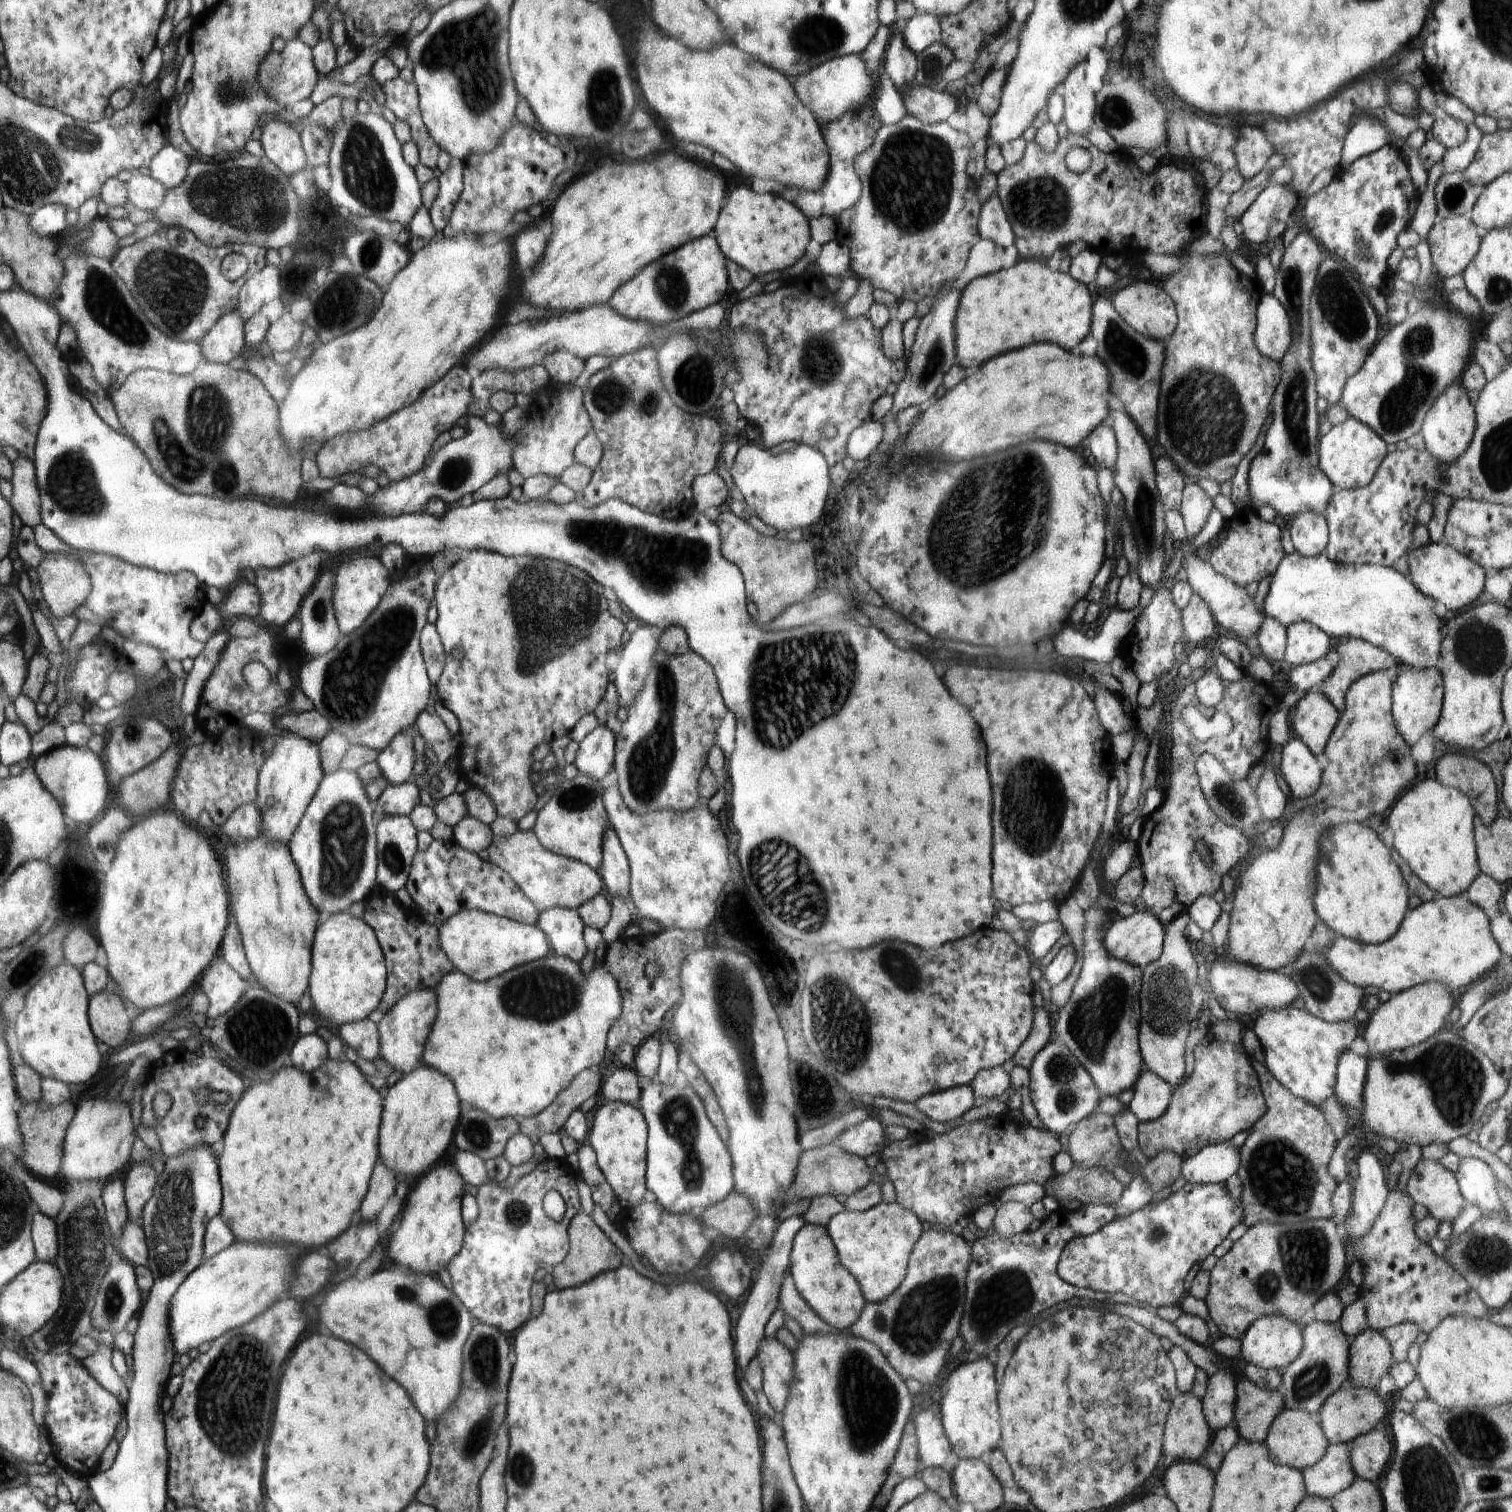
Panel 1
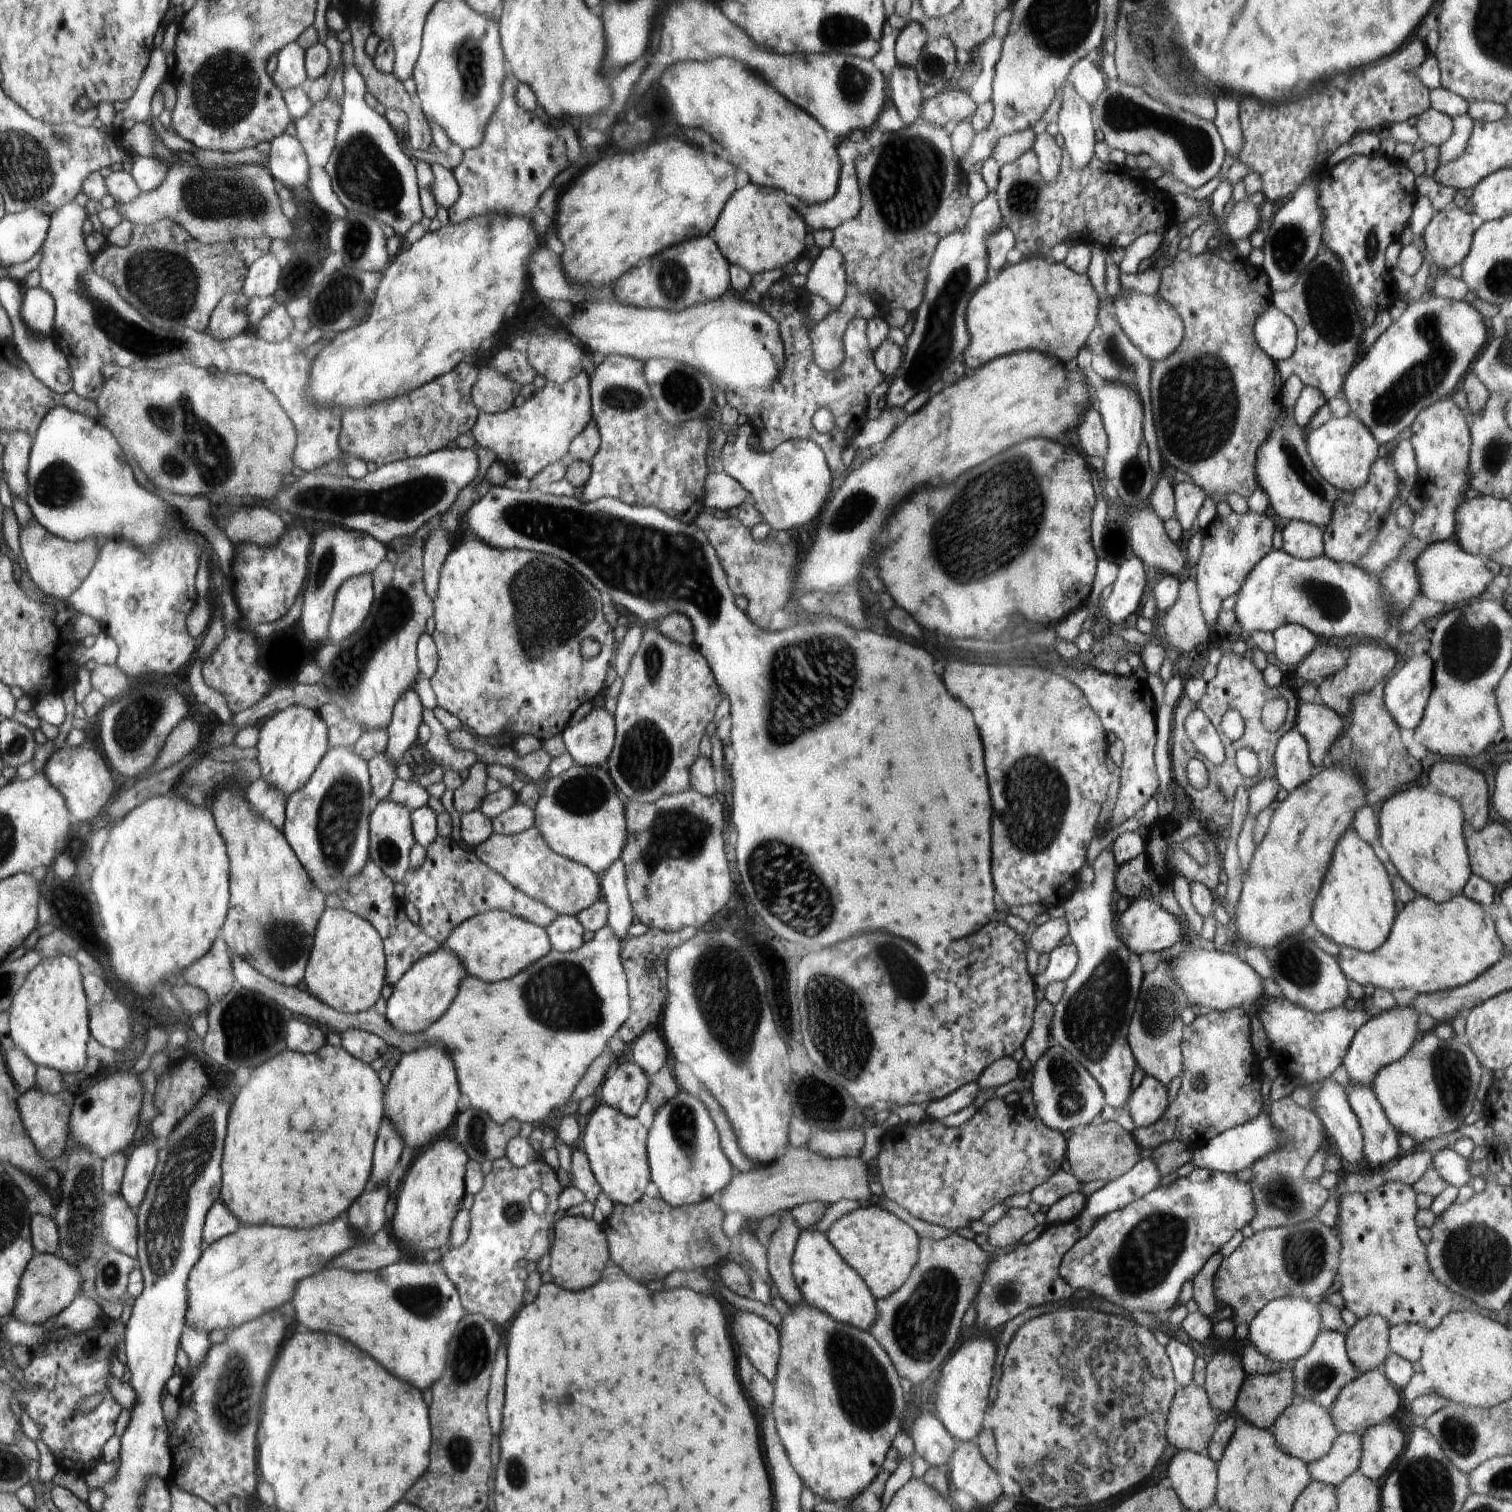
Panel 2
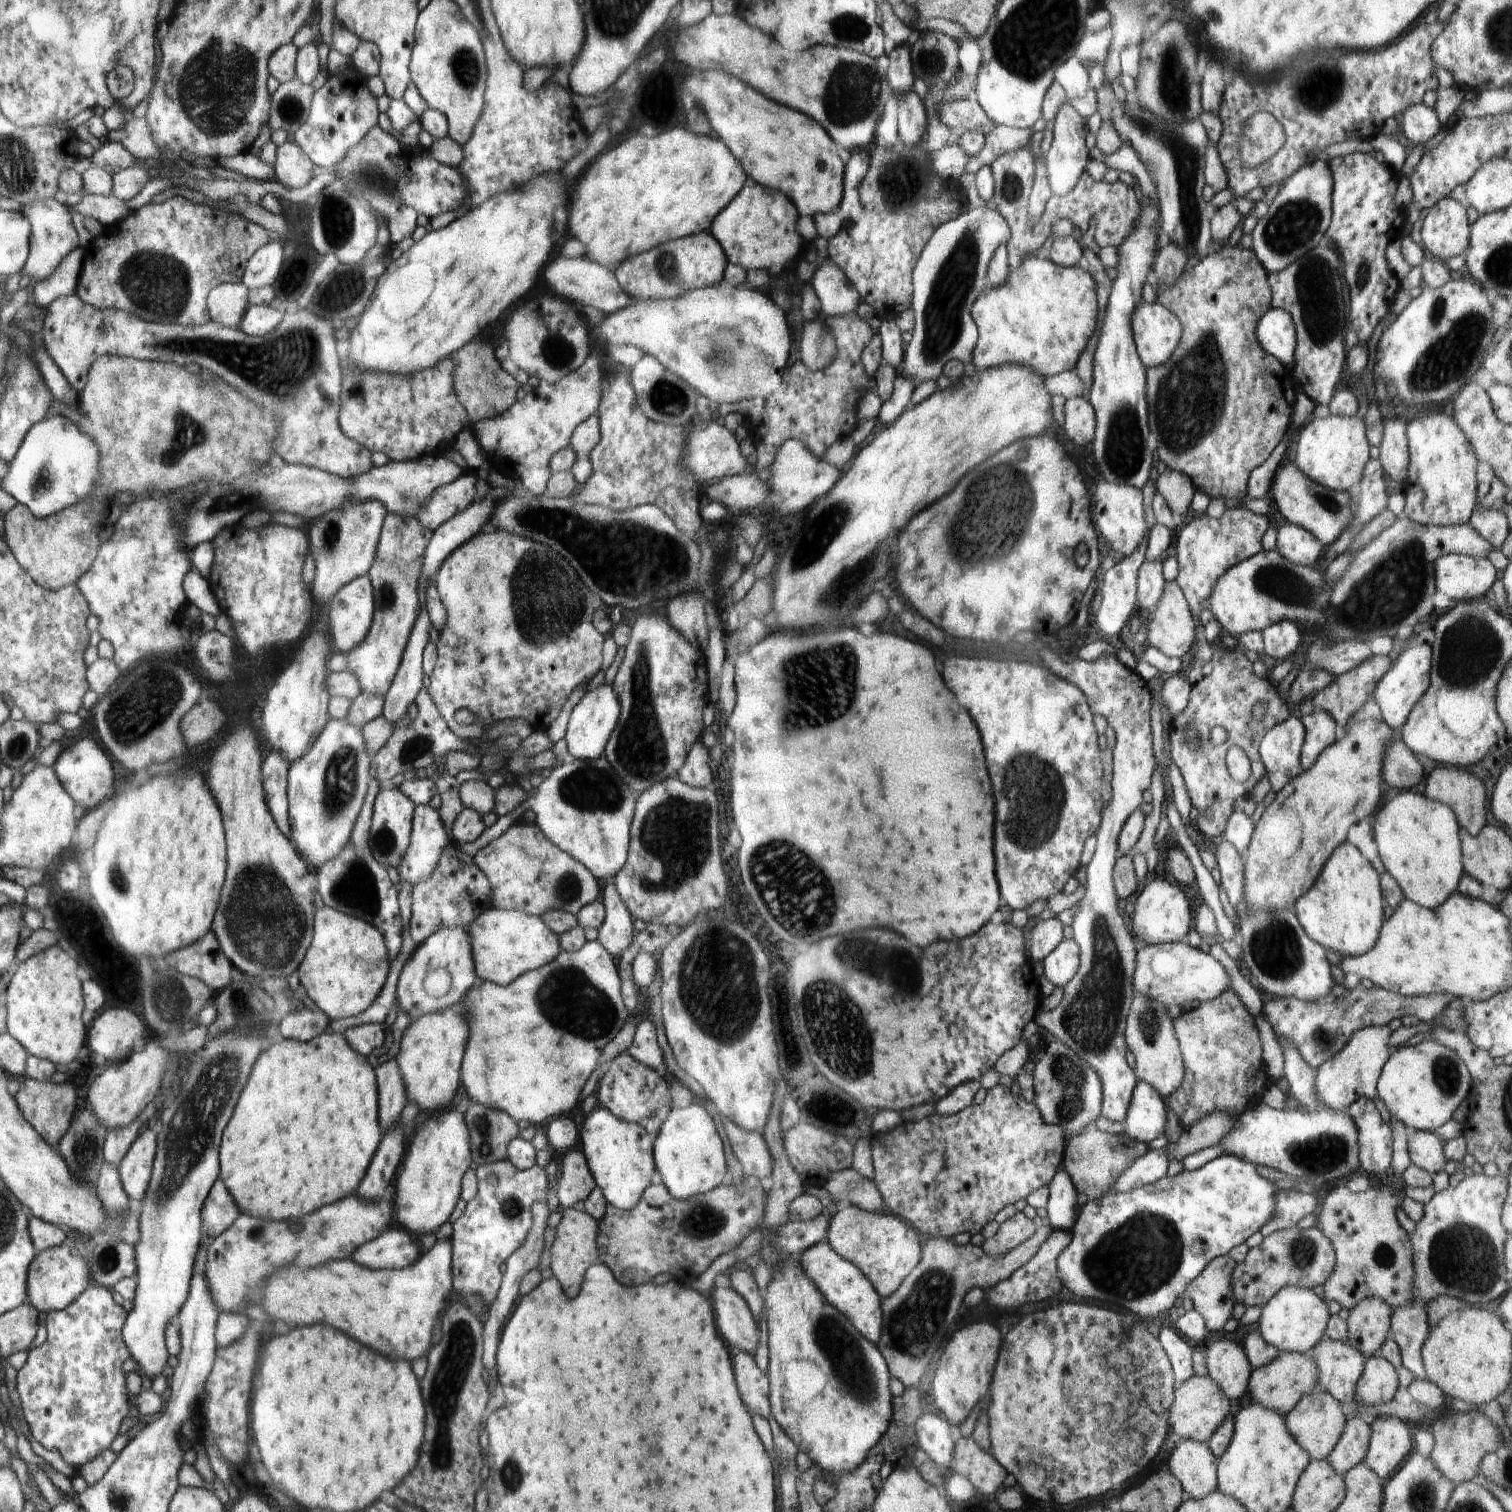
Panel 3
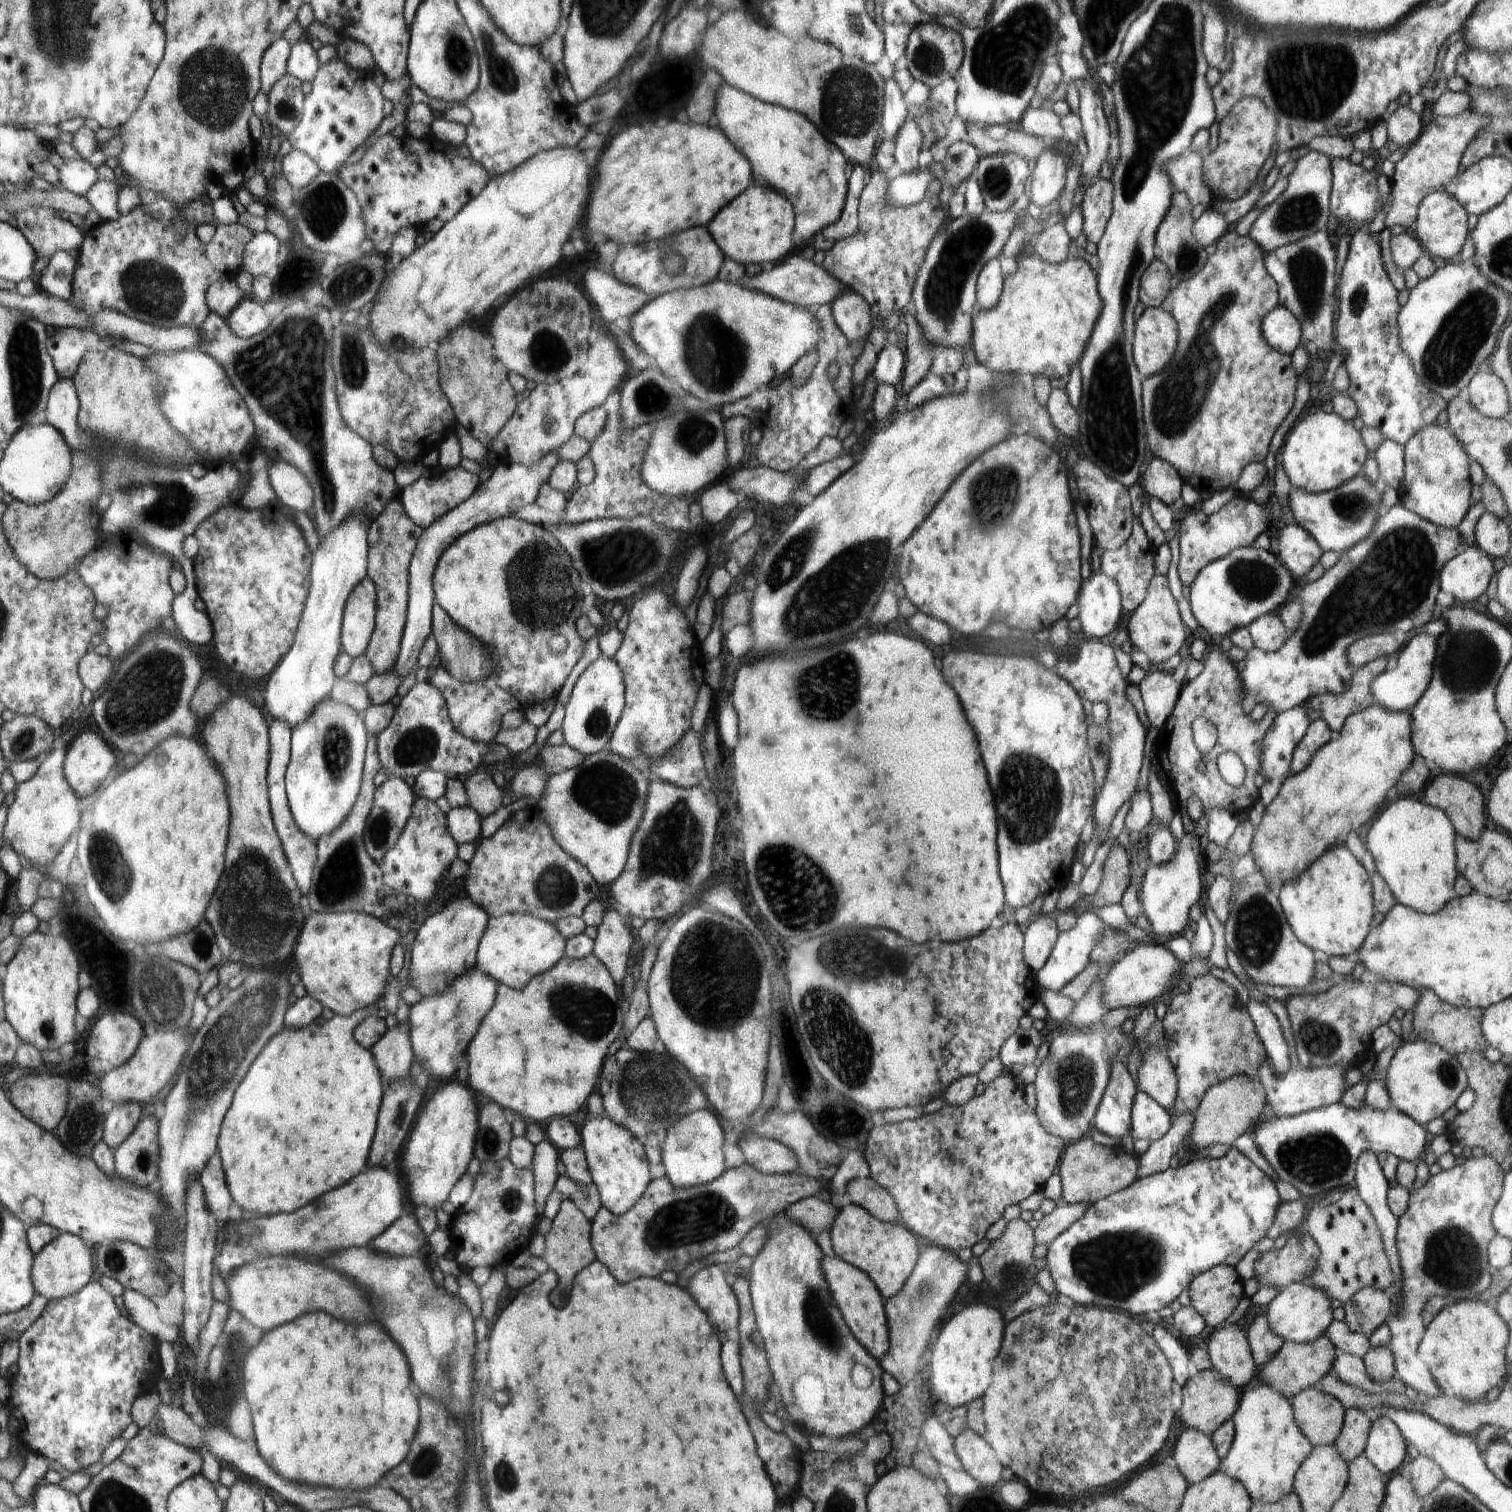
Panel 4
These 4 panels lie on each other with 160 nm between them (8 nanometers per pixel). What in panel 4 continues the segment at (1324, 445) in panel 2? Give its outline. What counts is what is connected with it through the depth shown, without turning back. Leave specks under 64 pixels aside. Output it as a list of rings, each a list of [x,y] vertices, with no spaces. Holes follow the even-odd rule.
[[[1334,411],[1331,413],[1314,412],[1314,414],[1295,423],[1286,435],[1282,448],[1282,462],[1292,488],[1296,487],[1313,493],[1335,489],[1362,473],[1363,464],[1368,454],[1360,431],[1354,427],[1354,423],[1340,418]]]

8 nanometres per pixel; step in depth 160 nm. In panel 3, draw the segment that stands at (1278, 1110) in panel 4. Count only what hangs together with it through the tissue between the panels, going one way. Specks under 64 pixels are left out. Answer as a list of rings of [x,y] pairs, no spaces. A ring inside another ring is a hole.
[[[1262,1012],[1258,1016],[1254,1016],[1253,1019],[1262,1040],[1265,1075],[1268,1082],[1277,1081],[1283,1076],[1282,1050],[1280,1050],[1280,1044],[1276,1040],[1277,1035],[1273,1032],[1270,1022],[1266,1020]],[[1389,1026],[1364,1028],[1356,1032],[1347,1046],[1344,1046],[1334,1058],[1316,1068],[1314,1090],[1321,1107],[1340,1111],[1342,1108],[1350,1107],[1358,1098],[1366,1096],[1373,1099],[1376,1096],[1382,1066],[1391,1056],[1388,1040],[1392,1033]]]

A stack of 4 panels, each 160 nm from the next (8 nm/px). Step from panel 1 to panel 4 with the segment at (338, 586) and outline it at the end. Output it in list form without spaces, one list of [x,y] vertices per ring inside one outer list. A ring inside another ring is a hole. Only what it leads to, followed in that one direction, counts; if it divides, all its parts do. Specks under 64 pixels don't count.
[[[366,578],[355,586],[354,592],[352,592],[350,598],[348,598],[344,612],[342,624],[342,652],[348,653],[355,659],[361,654],[365,654],[365,650],[367,649],[369,640],[378,621],[376,618],[377,594],[372,579]]]

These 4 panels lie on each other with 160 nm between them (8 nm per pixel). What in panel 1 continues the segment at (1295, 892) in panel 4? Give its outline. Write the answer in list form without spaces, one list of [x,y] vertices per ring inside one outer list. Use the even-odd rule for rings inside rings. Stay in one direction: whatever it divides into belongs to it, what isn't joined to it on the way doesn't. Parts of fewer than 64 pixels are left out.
[[[1337,823],[1324,836],[1332,838],[1332,850],[1316,866],[1314,908],[1317,918],[1334,932],[1366,944],[1392,938],[1408,910],[1408,884],[1402,878],[1390,850],[1376,832],[1362,824]]]

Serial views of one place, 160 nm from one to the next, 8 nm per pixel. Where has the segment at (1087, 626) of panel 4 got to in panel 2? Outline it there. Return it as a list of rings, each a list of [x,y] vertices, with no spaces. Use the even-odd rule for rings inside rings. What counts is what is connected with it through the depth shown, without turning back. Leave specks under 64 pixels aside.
[[[1128,555],[1119,564],[1112,593],[1104,604],[1104,616],[1112,626],[1129,623],[1129,616],[1142,607],[1141,600],[1147,583],[1146,566],[1136,556]]]

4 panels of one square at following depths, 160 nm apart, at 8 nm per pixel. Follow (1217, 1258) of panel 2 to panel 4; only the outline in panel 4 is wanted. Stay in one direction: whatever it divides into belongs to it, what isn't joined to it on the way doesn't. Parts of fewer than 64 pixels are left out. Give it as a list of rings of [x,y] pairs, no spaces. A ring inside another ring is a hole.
[[[1218,1265],[1195,1276],[1188,1290],[1191,1306],[1208,1326],[1218,1328],[1245,1297],[1243,1280],[1235,1267]]]

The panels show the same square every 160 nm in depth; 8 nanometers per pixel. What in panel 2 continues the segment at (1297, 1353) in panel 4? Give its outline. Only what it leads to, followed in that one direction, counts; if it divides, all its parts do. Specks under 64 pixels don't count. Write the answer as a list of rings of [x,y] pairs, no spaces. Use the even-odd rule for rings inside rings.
[[[1285,1364],[1277,1373],[1248,1375],[1242,1386],[1235,1404],[1234,1415],[1242,1417],[1247,1423],[1271,1431],[1276,1419],[1291,1405],[1295,1399],[1295,1378],[1291,1364]]]

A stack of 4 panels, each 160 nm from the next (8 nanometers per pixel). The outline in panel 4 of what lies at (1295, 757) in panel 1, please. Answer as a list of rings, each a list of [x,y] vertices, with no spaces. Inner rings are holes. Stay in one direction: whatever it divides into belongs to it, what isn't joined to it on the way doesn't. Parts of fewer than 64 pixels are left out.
[[[1302,706],[1294,707],[1290,710],[1279,712],[1273,720],[1272,726],[1268,729],[1265,737],[1262,739],[1262,746],[1259,750],[1259,759],[1261,764],[1261,773],[1264,775],[1264,784],[1259,788],[1259,800],[1264,806],[1276,798],[1282,783],[1286,777],[1291,774],[1291,762],[1294,749],[1300,742],[1300,739],[1306,734],[1311,720],[1308,718],[1308,712]]]

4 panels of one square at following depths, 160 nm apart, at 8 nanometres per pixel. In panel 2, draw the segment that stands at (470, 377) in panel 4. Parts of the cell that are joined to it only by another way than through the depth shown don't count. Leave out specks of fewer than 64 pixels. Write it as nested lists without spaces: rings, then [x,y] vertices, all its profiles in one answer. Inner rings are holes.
[[[492,366],[479,370],[479,380],[471,390],[472,402],[487,413],[501,413],[513,406],[521,385],[508,380]]]

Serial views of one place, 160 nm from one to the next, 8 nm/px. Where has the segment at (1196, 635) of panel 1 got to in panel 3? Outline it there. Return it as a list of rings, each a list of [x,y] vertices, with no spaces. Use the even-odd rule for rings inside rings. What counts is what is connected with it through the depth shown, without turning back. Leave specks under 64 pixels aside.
[[[1175,581],[1164,584],[1162,596],[1160,596],[1157,604],[1158,607],[1154,616],[1150,617],[1146,627],[1146,644],[1160,650],[1162,654],[1166,654],[1168,657],[1181,659],[1187,652],[1195,648],[1196,624],[1192,620],[1186,598]]]

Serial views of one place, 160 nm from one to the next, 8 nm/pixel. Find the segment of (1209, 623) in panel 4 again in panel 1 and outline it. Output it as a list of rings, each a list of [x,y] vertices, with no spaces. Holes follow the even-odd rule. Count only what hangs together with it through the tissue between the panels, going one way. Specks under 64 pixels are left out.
[[[1296,552],[1285,555],[1272,574],[1273,580],[1264,604],[1265,616],[1275,618],[1286,626],[1308,621],[1329,634],[1333,640],[1362,639],[1383,648],[1396,660],[1398,667],[1435,668],[1439,659],[1442,635],[1440,617],[1435,615],[1435,600],[1414,586],[1408,576],[1394,567],[1382,565],[1345,565],[1330,560],[1326,553],[1305,557]]]

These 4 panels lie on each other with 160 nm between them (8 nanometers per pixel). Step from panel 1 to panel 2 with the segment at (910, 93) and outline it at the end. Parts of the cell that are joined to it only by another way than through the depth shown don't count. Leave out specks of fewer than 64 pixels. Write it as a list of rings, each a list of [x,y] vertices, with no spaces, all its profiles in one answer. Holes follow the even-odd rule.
[[[953,84],[931,99],[924,99],[921,116],[926,122],[944,126],[950,122],[960,122],[976,112],[977,104]]]

